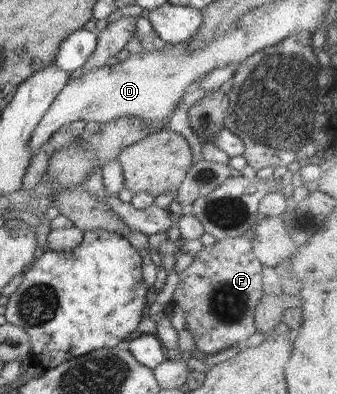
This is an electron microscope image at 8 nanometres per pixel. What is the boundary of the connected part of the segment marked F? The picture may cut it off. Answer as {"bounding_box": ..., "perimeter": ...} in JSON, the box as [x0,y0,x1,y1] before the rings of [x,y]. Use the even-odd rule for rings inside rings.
{"bounding_box":[168,235,264,356],"perimeter":[[[250,235],[217,240],[197,252],[188,268],[178,273],[179,282],[168,306],[178,306],[184,311],[184,329],[193,334],[196,351],[201,356],[242,346],[256,333],[256,305],[264,297],[263,264],[252,247]]]}

